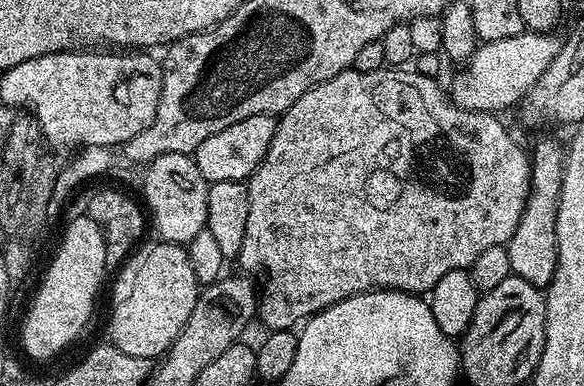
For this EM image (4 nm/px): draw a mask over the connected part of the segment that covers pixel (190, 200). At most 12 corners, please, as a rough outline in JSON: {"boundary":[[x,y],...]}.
{"boundary":[[189,153],[145,166],[144,205],[164,241],[206,227],[208,183]]}

